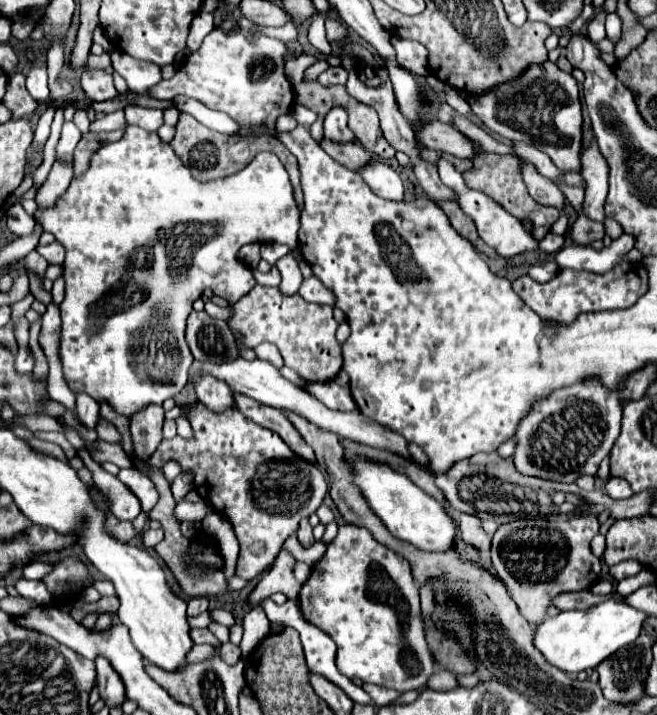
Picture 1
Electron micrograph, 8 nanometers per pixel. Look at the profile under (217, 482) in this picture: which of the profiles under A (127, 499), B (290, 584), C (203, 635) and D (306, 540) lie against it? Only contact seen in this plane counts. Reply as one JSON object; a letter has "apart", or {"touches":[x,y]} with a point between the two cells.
{"A":"apart","B":{"touches":[273,562]},"C":"apart","D":{"touches":[300,522]}}

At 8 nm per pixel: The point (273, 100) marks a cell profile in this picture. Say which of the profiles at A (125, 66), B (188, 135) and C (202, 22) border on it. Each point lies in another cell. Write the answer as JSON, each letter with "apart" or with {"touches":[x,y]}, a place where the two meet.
{"A":{"touches":[153,85]},"B":{"touches":[255,135]},"C":{"touches":[203,39]}}

